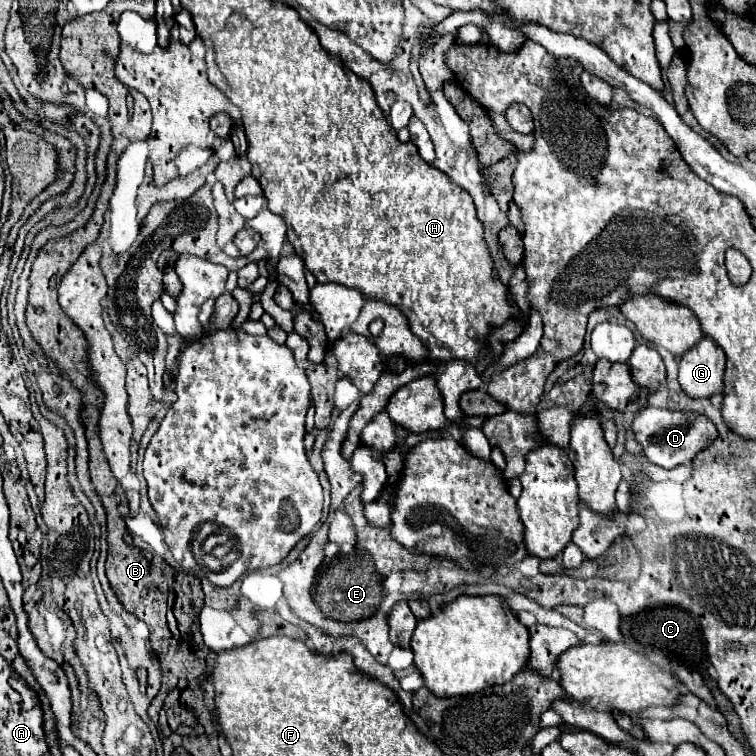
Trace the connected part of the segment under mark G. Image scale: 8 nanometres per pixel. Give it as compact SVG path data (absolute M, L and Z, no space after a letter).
M703 338L683 354L679 362L679 384L693 398L709 398L723 388L725 354L711 340Z

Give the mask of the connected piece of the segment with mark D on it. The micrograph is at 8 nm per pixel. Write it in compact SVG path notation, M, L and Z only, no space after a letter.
M647 406L643 412L639 412L631 422L631 428L645 450L645 458L663 468L675 468L679 464L691 462L703 448L707 448L719 436L715 424L705 414L653 406Z

